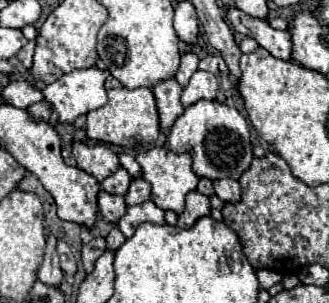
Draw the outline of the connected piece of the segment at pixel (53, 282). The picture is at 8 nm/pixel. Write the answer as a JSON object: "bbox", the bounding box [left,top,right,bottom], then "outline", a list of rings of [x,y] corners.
{"bbox":[39,234,63,286],"outline":[[[53,234],[47,236],[47,248],[45,248],[45,258],[39,266],[39,280],[49,284],[49,286],[59,286],[61,284],[61,276],[63,276],[63,270],[59,266],[59,256],[57,256],[57,250],[55,250],[55,242],[57,238]]]}

